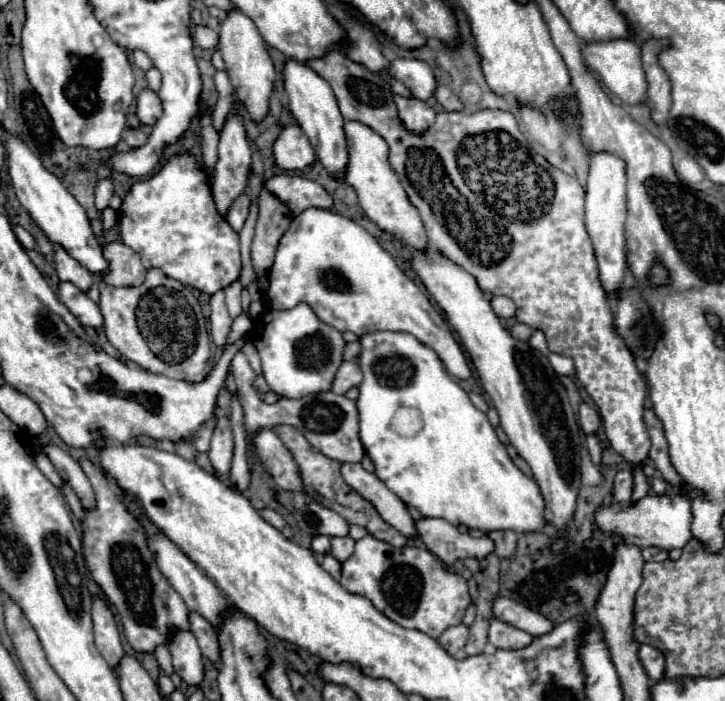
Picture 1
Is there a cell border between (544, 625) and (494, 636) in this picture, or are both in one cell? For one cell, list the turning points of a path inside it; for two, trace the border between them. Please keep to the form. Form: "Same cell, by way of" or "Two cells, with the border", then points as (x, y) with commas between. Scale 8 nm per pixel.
Two cells, with the border (494, 618), (513, 625), (513, 627), (521, 629), (521, 631), (526, 631), (534, 638)

